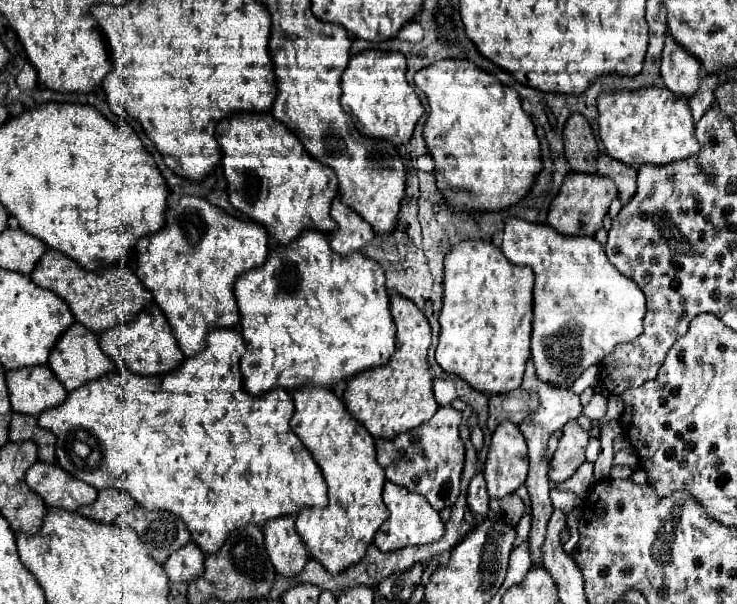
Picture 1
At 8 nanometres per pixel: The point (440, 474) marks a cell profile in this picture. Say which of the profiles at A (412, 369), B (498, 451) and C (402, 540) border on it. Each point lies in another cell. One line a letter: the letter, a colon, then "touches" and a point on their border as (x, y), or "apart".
A: touches (410, 429)
B: apart
C: touches (416, 492)

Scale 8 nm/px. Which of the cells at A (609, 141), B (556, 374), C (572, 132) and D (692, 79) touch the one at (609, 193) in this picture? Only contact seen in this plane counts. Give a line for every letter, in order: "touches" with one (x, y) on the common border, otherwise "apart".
A: apart
B: touches (567, 235)
C: touches (583, 173)
D: apart

